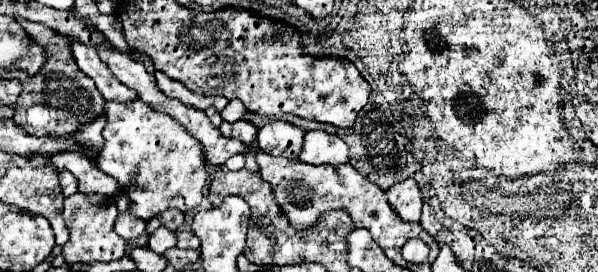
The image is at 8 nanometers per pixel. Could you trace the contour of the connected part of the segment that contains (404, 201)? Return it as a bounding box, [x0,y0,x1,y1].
[388,180,422,222]

